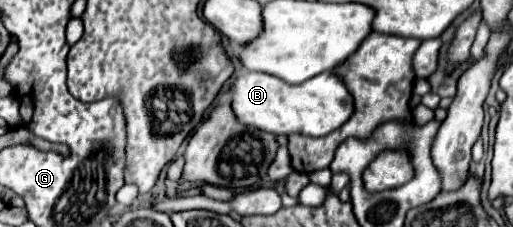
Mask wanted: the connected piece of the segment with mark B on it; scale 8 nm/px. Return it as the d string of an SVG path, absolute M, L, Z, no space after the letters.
M242 73L234 83L232 109L238 121L274 135L302 133L310 137L324 137L342 127L354 113L354 99L346 83L336 73L322 73L300 85L290 85L268 73Z

